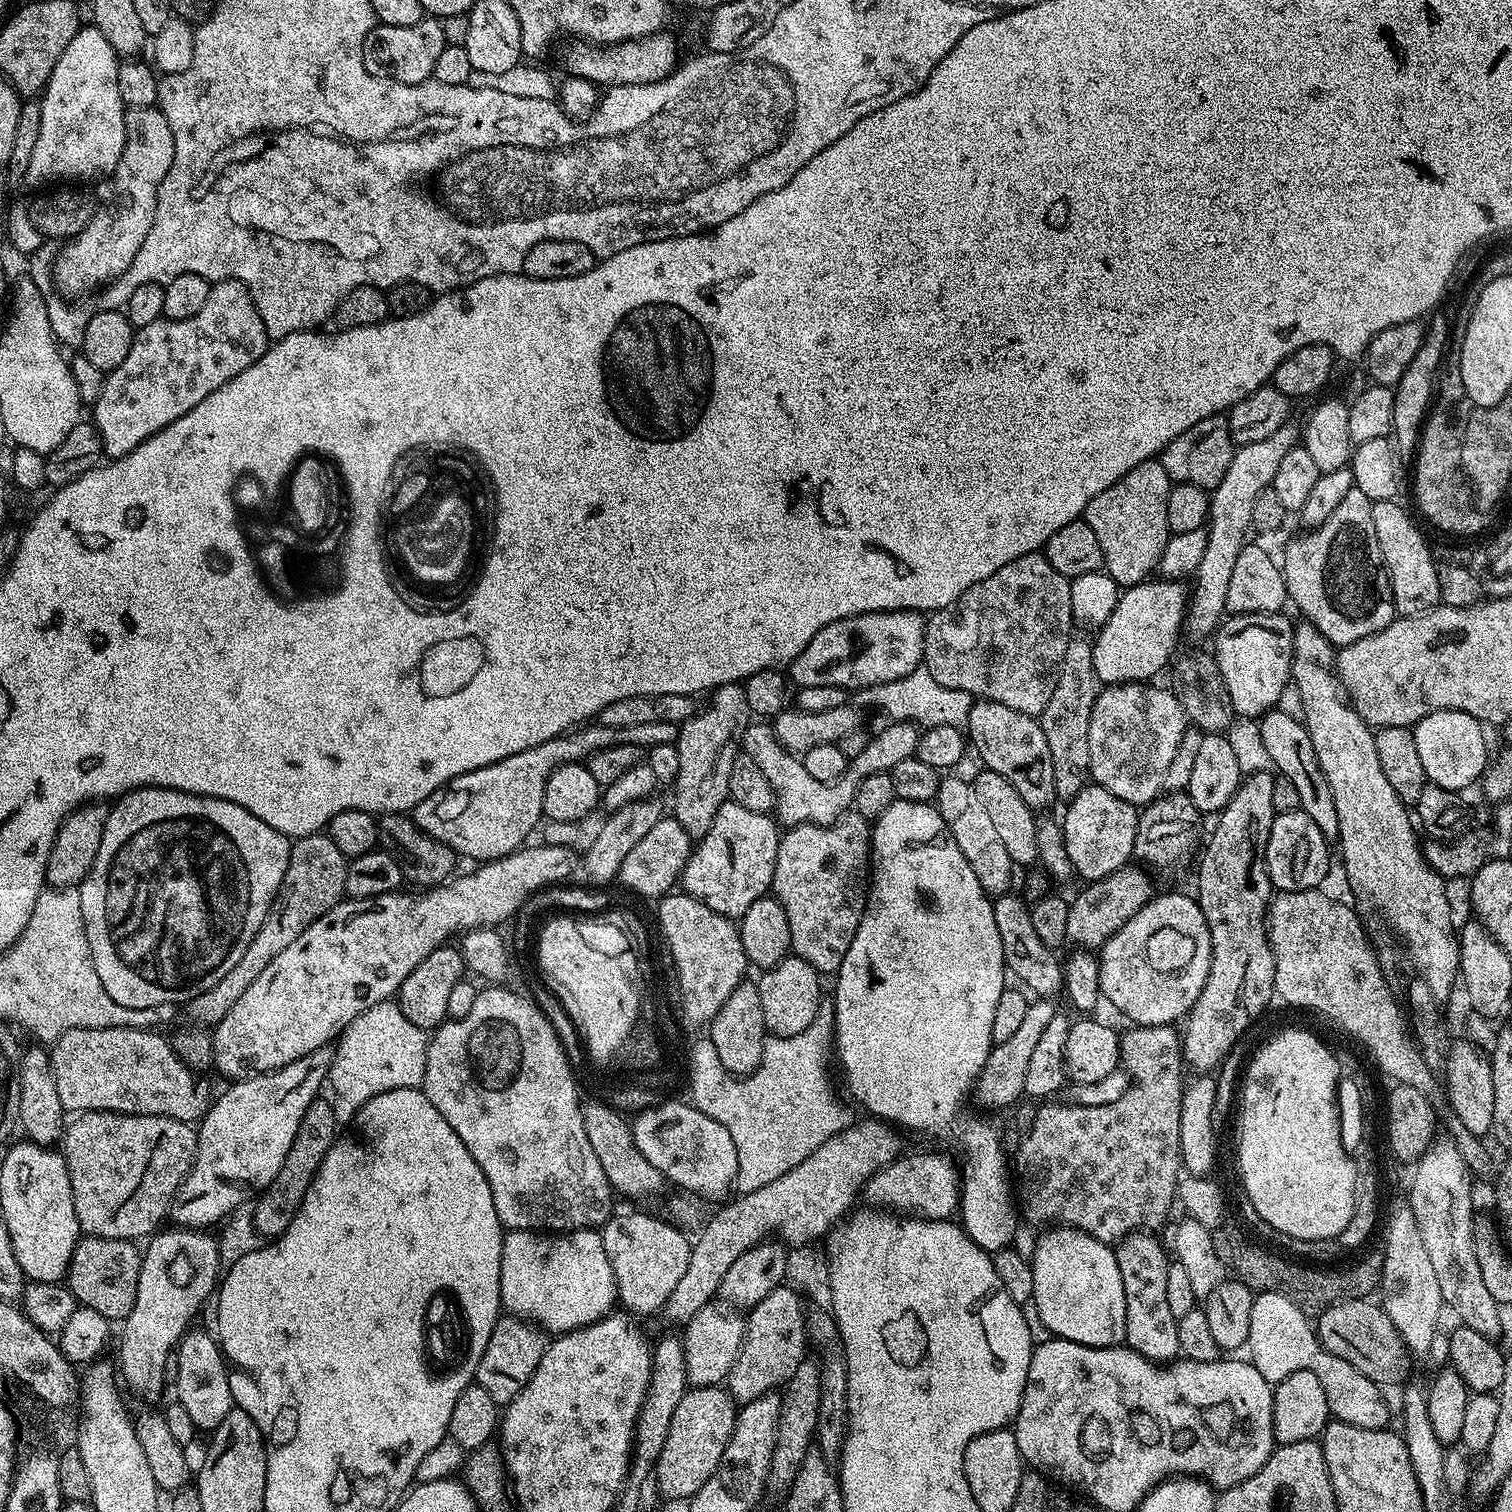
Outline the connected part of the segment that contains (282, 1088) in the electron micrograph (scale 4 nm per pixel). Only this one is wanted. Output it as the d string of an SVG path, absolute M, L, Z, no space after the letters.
M331 1047L319 1048L277 1072L229 1083L229 1088L217 1100L215 1097L211 1101L207 1114L198 1124L196 1160L170 1209L170 1220L176 1223L173 1225L184 1230L211 1229L211 1224L219 1225L243 1200L255 1197L274 1182L294 1146L294 1138L298 1134L298 1126L302 1126L306 1110L321 1095L320 1087L325 1087L328 1071L332 1068L332 1054Z

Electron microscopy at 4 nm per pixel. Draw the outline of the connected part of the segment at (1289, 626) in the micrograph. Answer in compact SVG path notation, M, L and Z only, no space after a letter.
M1280 612L1245 616L1232 614L1216 629L1214 655L1230 694L1232 711L1237 717L1259 718L1279 705L1276 703L1284 687L1289 687L1292 674L1293 631L1293 621L1288 621Z

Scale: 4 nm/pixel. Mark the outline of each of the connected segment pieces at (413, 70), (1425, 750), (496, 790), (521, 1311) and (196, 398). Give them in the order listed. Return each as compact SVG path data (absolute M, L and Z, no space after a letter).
M436 18L419 20L414 26L386 26L377 23L364 39L362 58L372 76L384 77L398 84L421 84L432 79L434 61L442 54L445 43L442 26Z
M1438 710L1422 718L1413 727L1417 751L1421 757L1423 772L1431 784L1442 786L1451 792L1466 792L1475 781L1483 777L1490 763L1488 742L1483 721L1465 711Z
M592 722L530 750L522 750L522 754L510 754L510 758L455 776L418 802L410 815L423 832L453 848L457 857L469 856L475 862L497 860L521 847L527 841L524 839L535 830L536 823L538 828L544 816L546 782L555 768L587 761L595 752L611 744L633 744L641 750L659 744L675 744L679 733L679 727L670 722L645 722L643 726L625 728L607 728Z
M583 1228L577 1232L545 1234L540 1230L512 1230L505 1235L502 1244L502 1274L500 1275L500 1303L505 1313L519 1316L520 1319L539 1326L545 1333L563 1334L566 1332L573 1332L575 1328L584 1328L588 1324L598 1322L613 1311L612 1303L615 1305L617 1300L614 1270L610 1270L610 1258L606 1258L606 1250L602 1246L602 1238L600 1237L599 1231L591 1228Z
M233 279L213 283L210 298L206 298L202 310L198 310L194 318L161 318L150 322L150 326L135 329L130 354L126 354L122 366L105 375L102 394L98 394L90 408L91 423L95 424L96 433L104 443L104 456L120 460L130 454L142 442L182 418L182 414L194 410L202 398L210 398L214 390L226 386L226 382L242 374L242 370L254 366L254 362L258 362L269 347L268 331L252 301L252 295L245 284Z

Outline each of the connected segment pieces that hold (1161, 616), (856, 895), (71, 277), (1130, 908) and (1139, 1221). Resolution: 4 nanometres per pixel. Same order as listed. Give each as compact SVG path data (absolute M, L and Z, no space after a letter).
M1152 578L1145 583L1125 587L1117 595L1110 618L1106 618L1106 622L1099 625L1097 632L1100 633L1091 641L1094 670L1101 685L1148 682L1156 678L1152 676L1158 675L1164 667L1169 667L1170 661L1177 655L1176 643L1180 640L1180 631L1185 631L1188 615L1190 592L1180 584L1183 583L1176 578Z
M849 811L834 826L798 824L789 827L781 835L771 891L776 901L786 910L786 922L790 922L791 951L810 962L810 966L814 966L817 972L835 974L840 971L842 958L846 958L846 950L850 950L850 942L854 942L854 934L868 907L869 887L870 824L859 812Z
M156 106L125 107L124 121L126 142L122 158L110 177L112 197L95 209L89 224L69 239L63 245L65 248L57 251L52 279L65 297L95 293L117 280L134 262L134 254L138 254L142 242L146 242L146 234L150 234L150 226L154 226L156 192L174 162L174 134L170 122L166 122Z
M1132 867L1119 868L1106 878L1085 883L1083 885L1085 888L1076 897L1071 897L1066 930L1068 940L1074 942L1073 945L1089 950L1103 948L1104 943L1126 922L1130 922L1130 918L1134 918L1134 914L1138 914L1138 910L1142 910L1142 906L1146 906L1152 899L1154 889L1151 878L1143 872L1145 871L1143 867L1140 867L1141 869Z
M1145 1024L1143 1026L1132 1026L1129 1027L1128 1033L1123 1033L1120 1036L1120 1063L1125 1072L1128 1073L1130 1077L1130 1083L1128 1089L1118 1098L1118 1102L1110 1102L1110 1106L1094 1106L1093 1108L1083 1108L1080 1104L1073 1104L1071 1102L1063 1102L1064 1104L1048 1104L1052 1102L1041 1103L1037 1110L1037 1117L1032 1120L1032 1125L1026 1129L1023 1133L1024 1136L1020 1140L1020 1145L1016 1148L1016 1160L1014 1156L1014 1180L1018 1185L1018 1204L1022 1209L1022 1216L1029 1220L1032 1224L1044 1224L1040 1226L1067 1226L1070 1228L1077 1228L1082 1230L1086 1234L1090 1234L1094 1238L1101 1240L1103 1244L1109 1246L1115 1246L1124 1240L1127 1236L1131 1236L1133 1232L1139 1232L1141 1230L1156 1230L1156 1227L1163 1222L1168 1216L1168 1211L1171 1210L1172 1204L1177 1203L1178 1200L1178 1185L1182 1179L1182 1165L1180 1162L1180 1143L1178 1142L1178 1118L1182 1118L1182 1094L1184 1093L1184 1085L1186 1083L1186 1075L1184 1076L1184 1071L1186 1071L1186 1065L1182 1059L1182 1036L1179 1031L1171 1024Z

